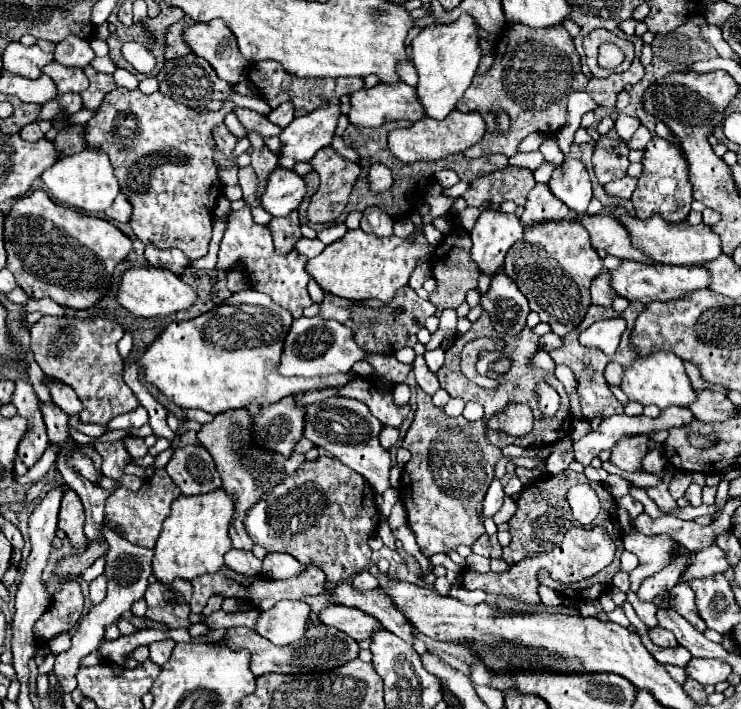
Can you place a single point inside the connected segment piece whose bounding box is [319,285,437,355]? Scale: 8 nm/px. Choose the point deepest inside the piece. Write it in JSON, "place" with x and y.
{"place":[385,328]}

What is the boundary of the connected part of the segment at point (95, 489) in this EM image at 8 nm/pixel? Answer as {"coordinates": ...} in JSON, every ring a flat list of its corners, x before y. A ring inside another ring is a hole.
{"coordinates":[[71,445,63,447,61,453,57,455,57,463,55,463,55,465,57,465,57,469,59,469,59,473,61,473,63,481,65,481,65,485,79,495,79,499,81,499,81,503,83,503,83,509,85,509,85,535,89,537,89,541,93,541,93,539,101,537,99,525,105,521,105,519,103,519,103,515,105,515,105,501,107,501,107,497,119,487,119,481,115,481,113,489,105,491,105,489,101,489,99,485,87,481,85,477,79,477,79,475,65,463,65,455,63,455,63,453,67,453,67,449,75,449,75,447,71,447]]}

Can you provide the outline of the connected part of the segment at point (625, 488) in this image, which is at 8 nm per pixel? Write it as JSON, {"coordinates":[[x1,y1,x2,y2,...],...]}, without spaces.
{"coordinates":[[609,475,609,477,607,477,607,481,605,481,605,489,607,489,615,499,619,499,619,497,627,495,631,487,633,487,633,485,631,485,629,481,625,481,625,479,617,477,617,475]]}

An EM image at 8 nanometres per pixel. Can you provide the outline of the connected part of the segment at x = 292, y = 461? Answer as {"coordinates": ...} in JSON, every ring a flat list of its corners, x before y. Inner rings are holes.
{"coordinates":[[245,409,215,415,211,423,203,425,197,437,207,447,207,451,211,453,219,469,219,475,223,479,223,491,235,499,235,511,233,511,233,519,229,525,231,543,235,549,251,551,253,541,247,537,247,531,243,527,245,511,251,505,255,505,259,497,267,493,267,489,273,489,279,481,283,481,283,477,289,477,291,473,295,473,295,469,299,469,299,465,305,461,305,457,299,453,293,453,291,457,279,457,279,453,259,453,257,449,251,449,251,439,249,439,251,437,251,415]]}

